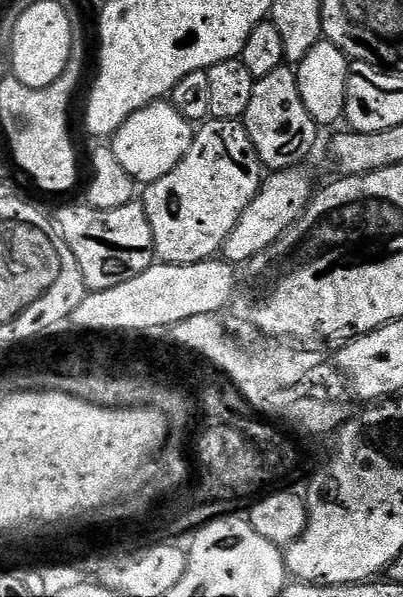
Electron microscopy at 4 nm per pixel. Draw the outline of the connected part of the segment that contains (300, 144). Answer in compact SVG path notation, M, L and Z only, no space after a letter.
M286 65L272 69L268 77L255 82L244 122L259 161L271 172L299 166L303 162L301 159L313 149L320 131L319 124L314 122L308 109L304 109L297 74Z

